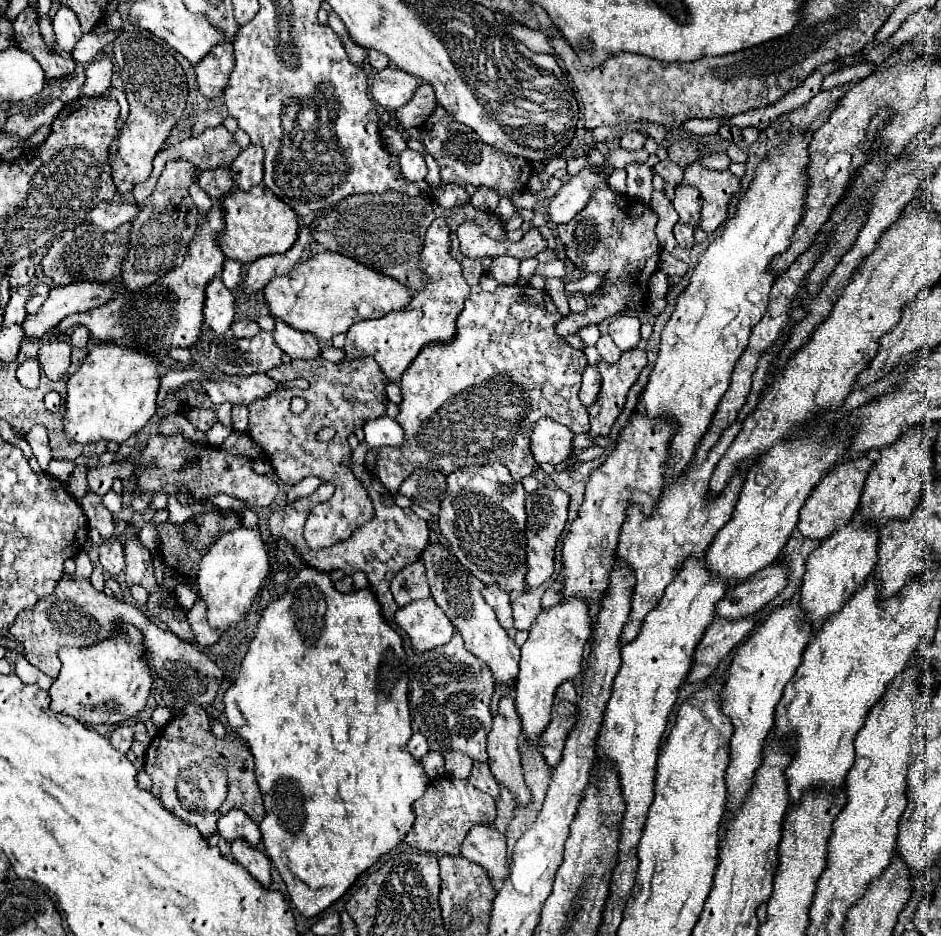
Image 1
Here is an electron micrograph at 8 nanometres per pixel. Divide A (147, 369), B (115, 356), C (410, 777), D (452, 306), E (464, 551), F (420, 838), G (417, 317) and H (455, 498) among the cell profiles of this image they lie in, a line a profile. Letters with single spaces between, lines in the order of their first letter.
A B
C
D G
E H
F

